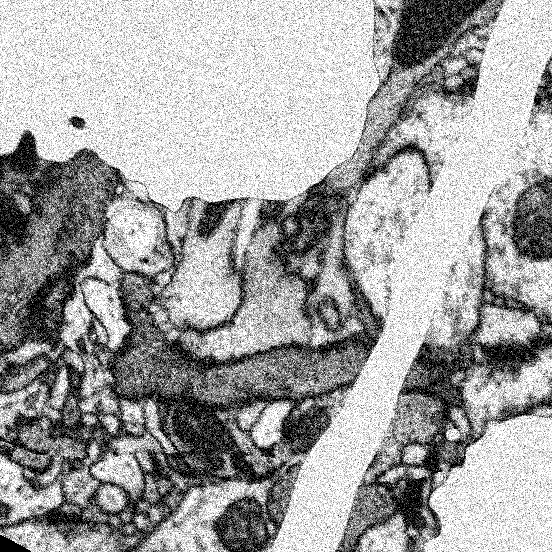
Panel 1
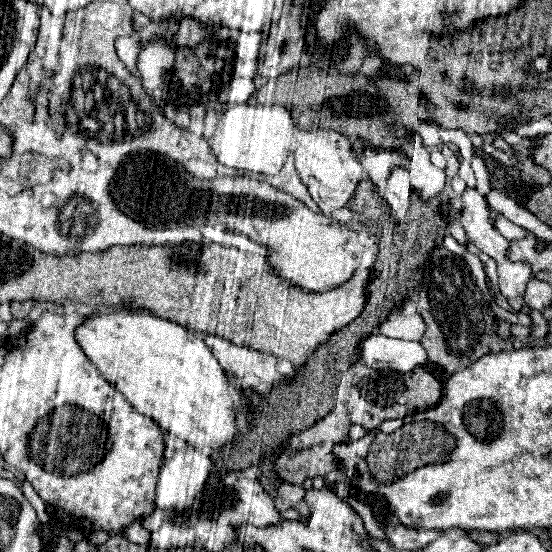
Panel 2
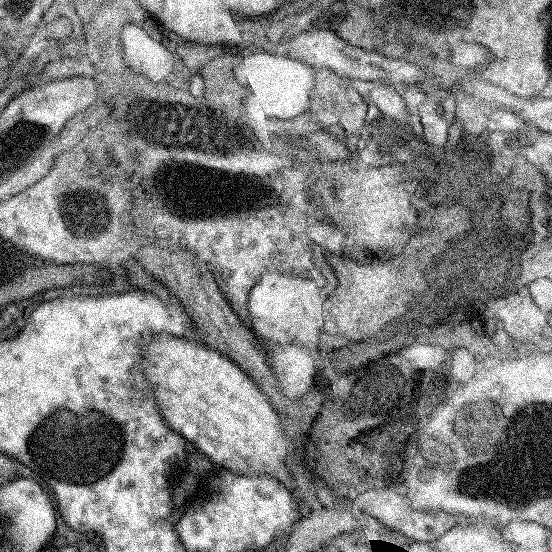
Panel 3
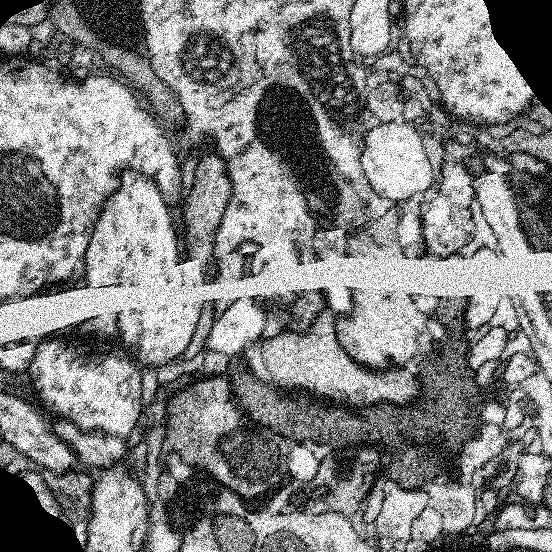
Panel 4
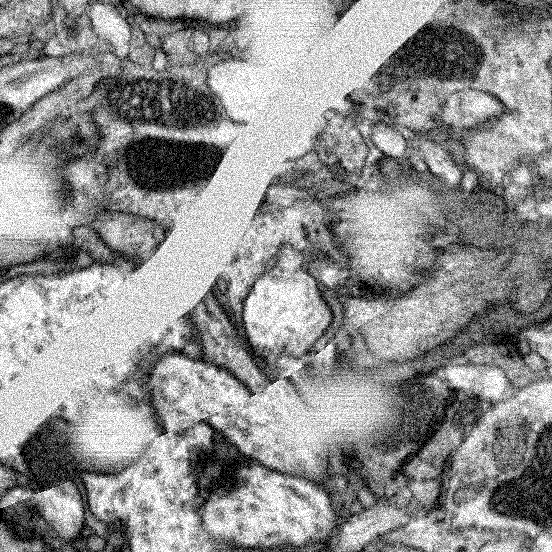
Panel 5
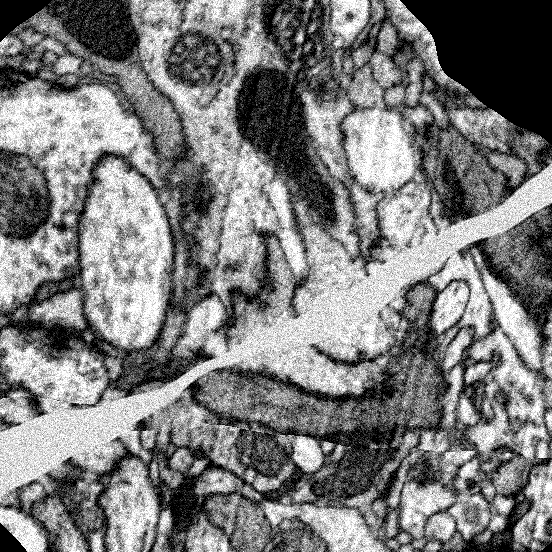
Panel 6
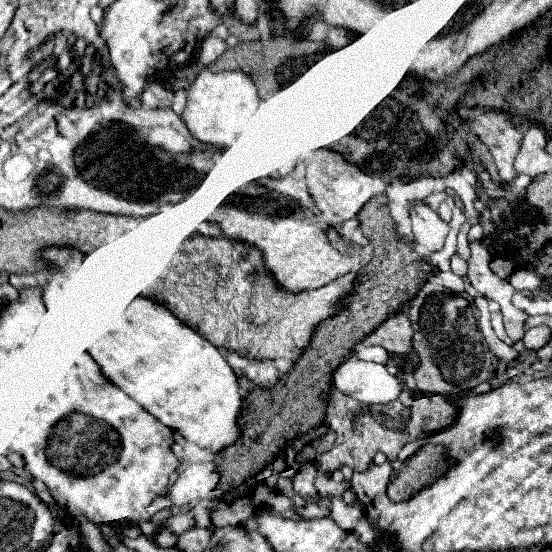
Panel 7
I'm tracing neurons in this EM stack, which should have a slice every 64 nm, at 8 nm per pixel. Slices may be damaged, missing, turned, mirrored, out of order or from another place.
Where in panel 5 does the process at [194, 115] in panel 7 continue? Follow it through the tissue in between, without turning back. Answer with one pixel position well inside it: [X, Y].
[251, 92]

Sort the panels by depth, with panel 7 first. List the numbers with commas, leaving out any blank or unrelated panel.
7, 2, 1, 6, 4, 3, 5

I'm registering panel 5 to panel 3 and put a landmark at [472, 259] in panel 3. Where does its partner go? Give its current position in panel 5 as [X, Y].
[513, 289]

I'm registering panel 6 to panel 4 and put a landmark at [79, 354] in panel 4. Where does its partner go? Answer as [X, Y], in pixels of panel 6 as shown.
[45, 340]

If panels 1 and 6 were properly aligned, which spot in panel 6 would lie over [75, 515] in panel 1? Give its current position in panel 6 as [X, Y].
[473, 541]

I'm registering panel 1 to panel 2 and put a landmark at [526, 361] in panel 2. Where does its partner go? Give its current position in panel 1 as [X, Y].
[176, 525]

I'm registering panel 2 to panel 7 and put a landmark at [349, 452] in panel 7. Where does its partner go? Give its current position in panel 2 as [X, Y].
[316, 460]

